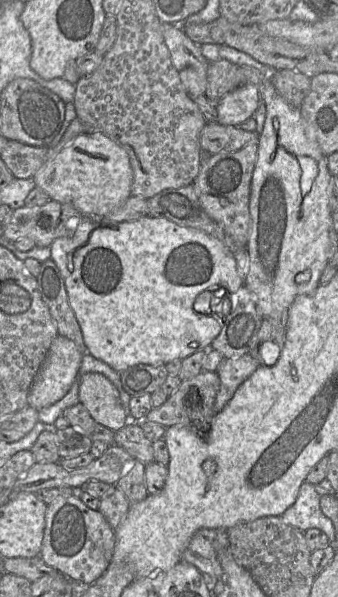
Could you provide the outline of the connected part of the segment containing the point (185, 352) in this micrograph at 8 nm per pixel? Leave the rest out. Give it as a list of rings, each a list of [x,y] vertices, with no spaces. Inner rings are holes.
[[[144,216],[135,221],[110,224],[83,217],[72,237],[55,239],[50,248],[50,258],[64,279],[69,304],[79,323],[87,353],[118,373],[139,364],[166,365],[174,359],[183,360],[210,349],[221,331],[223,316],[235,309],[237,292],[244,284],[237,272],[234,255],[221,241],[165,218]],[[70,254],[74,266],[71,272],[67,269]],[[219,287],[224,288],[226,294],[217,290],[214,294],[218,295],[213,297],[210,291]]]

